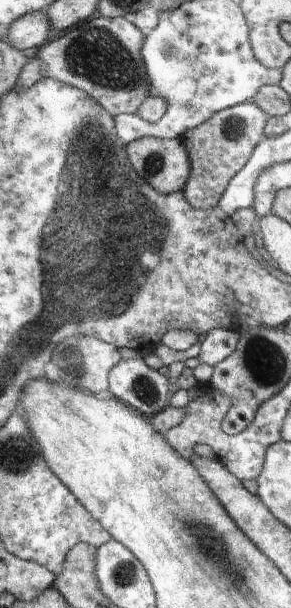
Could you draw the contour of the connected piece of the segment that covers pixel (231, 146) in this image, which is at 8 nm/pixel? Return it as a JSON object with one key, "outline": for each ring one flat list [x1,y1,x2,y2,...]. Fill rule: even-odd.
{"outline":[[243,102,221,110,219,114,212,115,207,122,179,137,188,149,191,160,191,173,182,191,185,199,193,207,207,210,219,205,231,179,244,169,248,159,255,153,263,137,263,127,266,126,265,114,255,103]]}

